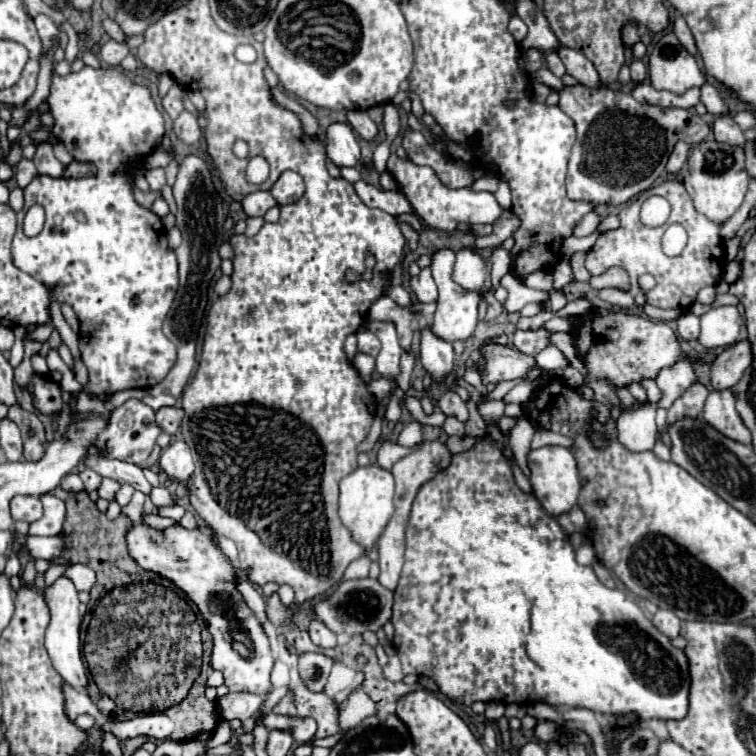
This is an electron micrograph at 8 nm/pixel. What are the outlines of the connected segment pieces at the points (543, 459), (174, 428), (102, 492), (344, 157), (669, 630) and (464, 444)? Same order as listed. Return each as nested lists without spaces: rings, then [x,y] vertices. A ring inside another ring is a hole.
[[[544,446],[538,450],[528,452],[528,468],[530,468],[530,484],[532,494],[538,498],[540,506],[550,516],[560,516],[570,512],[576,506],[576,498],[580,492],[580,478],[578,466],[572,452],[564,446]]]
[[[162,406],[156,410],[156,424],[160,424],[168,434],[178,432],[182,418],[184,418],[184,410],[178,406]]]
[[[104,478],[102,480],[102,486],[98,488],[98,496],[100,498],[106,498],[106,500],[114,500],[114,494],[118,492],[118,488],[120,488],[120,484],[116,484],[116,480]]]
[[[334,122],[328,126],[326,154],[336,166],[356,166],[360,162],[358,138],[348,122]]]
[[[658,610],[652,616],[652,622],[656,624],[656,628],[660,628],[660,632],[664,632],[668,638],[676,638],[680,634],[680,618],[674,612],[668,610]]]
[[[450,436],[446,444],[448,444],[448,450],[452,454],[456,454],[456,452],[462,452],[464,448],[470,448],[474,442],[476,442],[476,438],[472,438],[472,436]]]

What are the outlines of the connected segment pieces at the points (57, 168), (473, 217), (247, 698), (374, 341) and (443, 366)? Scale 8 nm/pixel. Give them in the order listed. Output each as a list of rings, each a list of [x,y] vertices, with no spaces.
[[[48,142],[38,144],[34,164],[38,168],[38,174],[46,174],[46,176],[52,176],[52,178],[60,178],[62,172],[64,172],[64,166],[56,160],[54,150],[52,150],[52,146]]]
[[[390,154],[388,172],[396,178],[400,190],[404,192],[404,196],[412,204],[414,212],[432,228],[456,230],[456,226],[460,222],[468,222],[468,224],[494,224],[502,216],[502,212],[504,212],[504,208],[498,204],[498,200],[494,198],[492,192],[474,192],[472,186],[450,190],[450,188],[446,188],[438,180],[438,176],[434,174],[432,168],[416,166],[410,160],[404,162],[396,154]]]
[[[228,692],[226,696],[218,698],[218,708],[222,718],[226,720],[246,720],[256,716],[262,706],[262,696],[248,694],[248,692]]]
[[[358,332],[358,352],[368,354],[368,356],[376,356],[380,352],[380,340],[370,332]]]
[[[430,326],[420,334],[420,360],[422,366],[432,374],[436,382],[442,382],[454,370],[454,350],[452,344],[436,336]]]

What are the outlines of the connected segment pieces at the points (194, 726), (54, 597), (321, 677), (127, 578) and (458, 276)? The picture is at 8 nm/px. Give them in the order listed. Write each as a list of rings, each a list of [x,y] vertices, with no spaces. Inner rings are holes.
[[[208,666],[202,668],[202,672],[200,672],[198,680],[194,682],[194,686],[190,688],[188,696],[180,704],[166,710],[166,716],[174,718],[174,724],[176,724],[174,732],[170,734],[170,740],[178,740],[178,742],[192,740],[198,734],[210,732],[218,726],[220,714],[218,714],[216,702],[212,702],[204,696],[206,670],[208,670]]]
[[[60,576],[52,586],[44,588],[44,600],[50,608],[50,624],[46,628],[46,650],[48,656],[58,670],[58,674],[74,688],[84,688],[88,684],[88,674],[86,666],[82,660],[82,646],[80,646],[80,600],[78,600],[78,590],[74,588],[72,580],[66,576]]]
[[[306,652],[300,656],[300,676],[304,680],[304,684],[308,688],[312,688],[314,692],[324,690],[330,668],[332,668],[332,658],[324,656],[324,654],[314,654],[314,652]]]
[[[56,488],[52,492],[54,496],[60,496],[66,504],[68,504],[68,516],[66,516],[66,522],[64,522],[64,540],[68,544],[68,550],[54,558],[52,562],[54,564],[64,564],[64,562],[82,562],[86,566],[90,566],[94,572],[96,572],[96,584],[92,586],[92,600],[90,600],[90,608],[104,596],[104,592],[116,588],[116,586],[124,586],[124,584],[130,584],[130,582],[140,582],[140,580],[154,580],[154,574],[152,572],[146,572],[142,570],[128,554],[128,548],[126,548],[126,532],[132,528],[132,520],[122,514],[120,518],[116,518],[114,522],[106,518],[106,514],[102,514],[96,504],[88,498],[86,492],[66,492],[62,488]]]
[[[460,248],[456,252],[456,264],[452,278],[462,288],[482,288],[488,276],[486,258],[476,248]]]

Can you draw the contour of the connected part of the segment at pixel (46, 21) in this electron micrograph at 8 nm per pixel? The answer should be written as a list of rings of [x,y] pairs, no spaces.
[[[44,14],[36,16],[34,22],[36,22],[38,34],[40,34],[40,38],[42,38],[42,56],[46,56],[46,54],[52,50],[52,46],[54,46],[54,38],[58,36],[58,28],[56,28],[56,24],[54,24],[48,16],[44,16]]]

